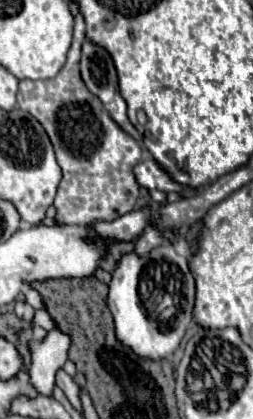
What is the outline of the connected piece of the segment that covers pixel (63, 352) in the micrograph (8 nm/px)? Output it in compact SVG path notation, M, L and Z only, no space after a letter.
M54 328L44 340L30 340L28 348L32 356L32 364L28 368L30 380L40 394L50 396L54 388L54 376L68 360L70 336Z

